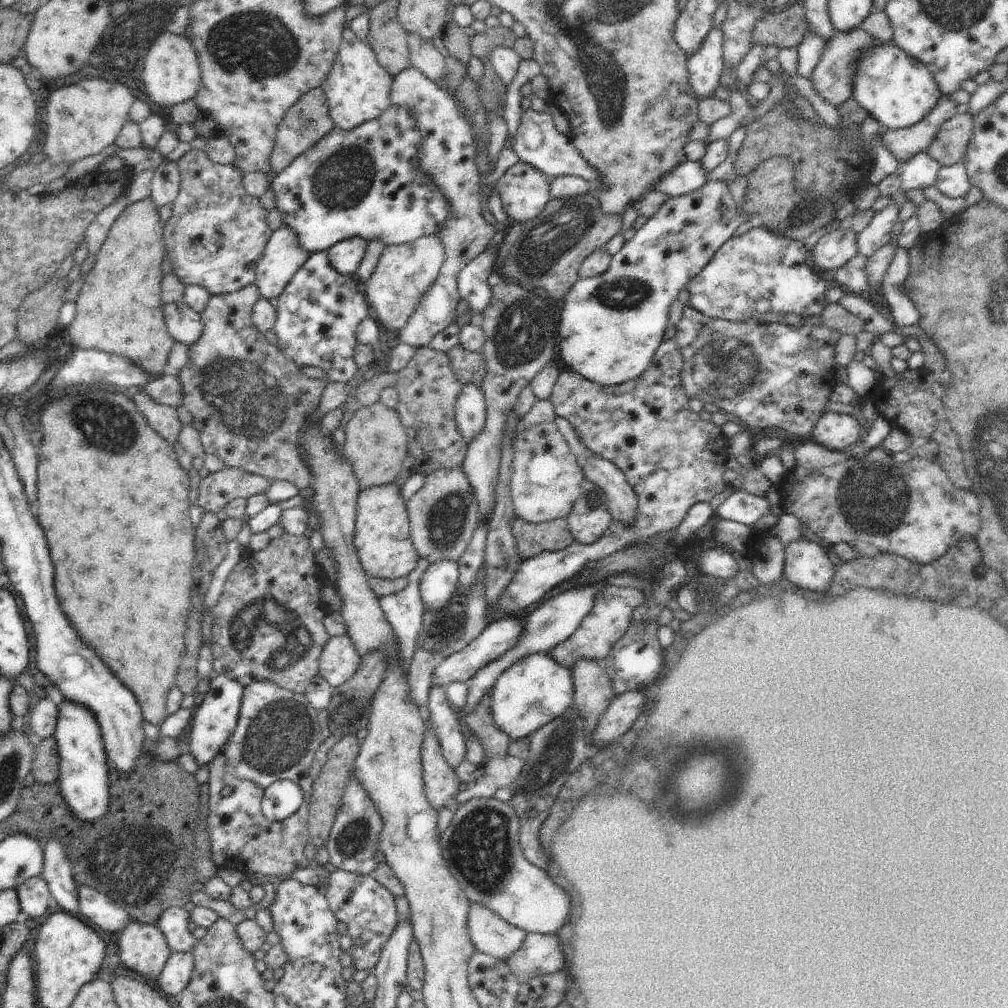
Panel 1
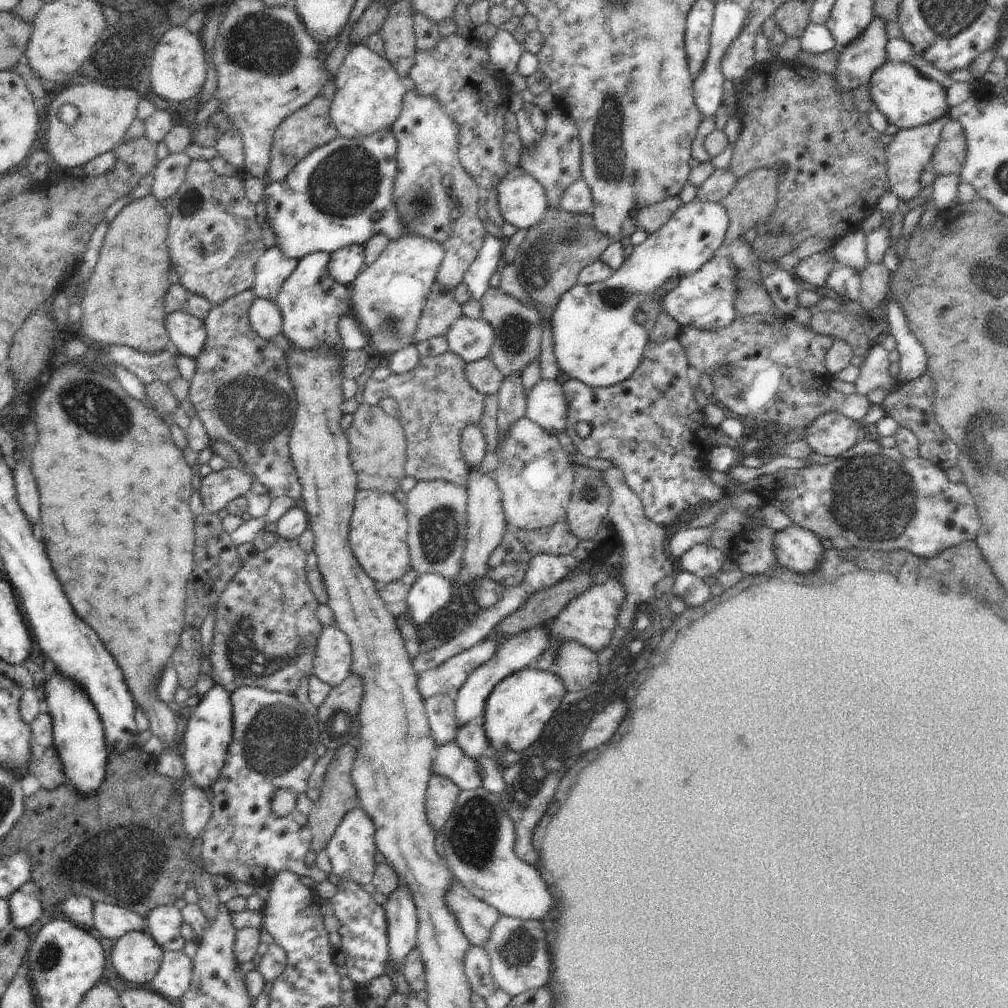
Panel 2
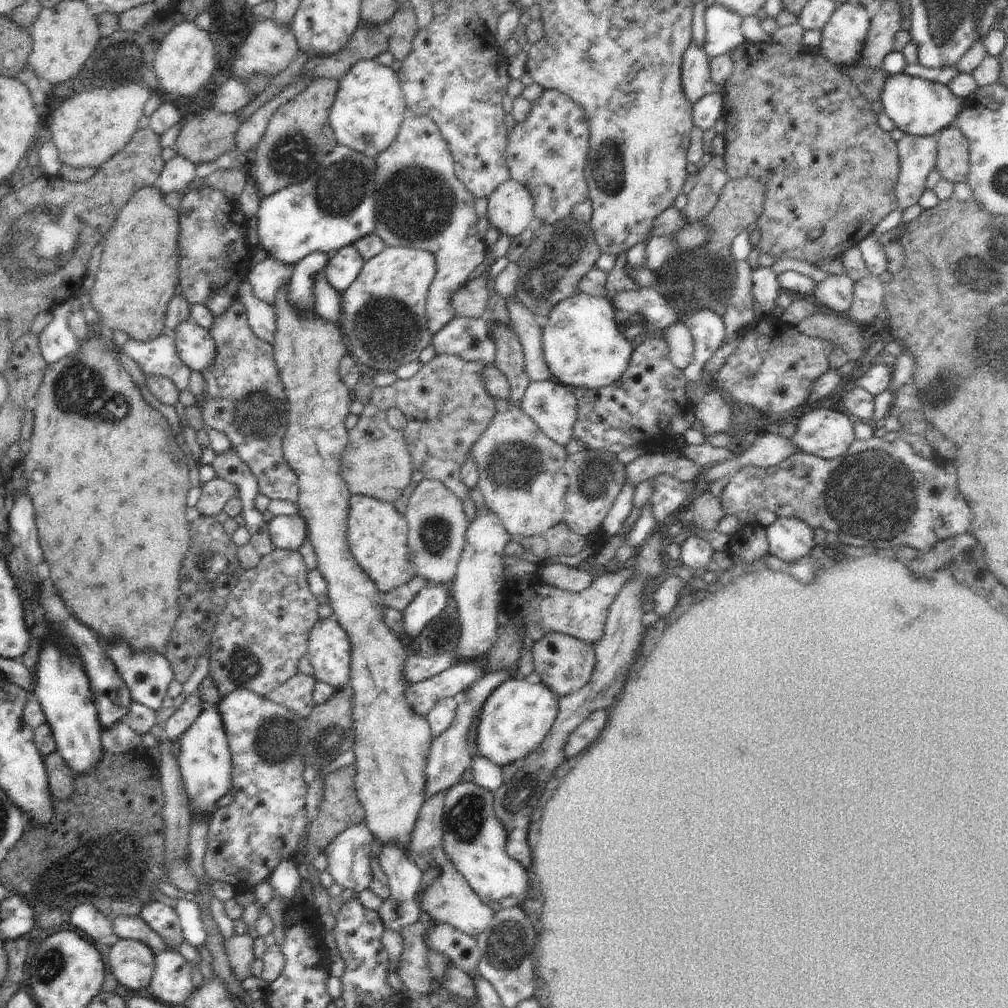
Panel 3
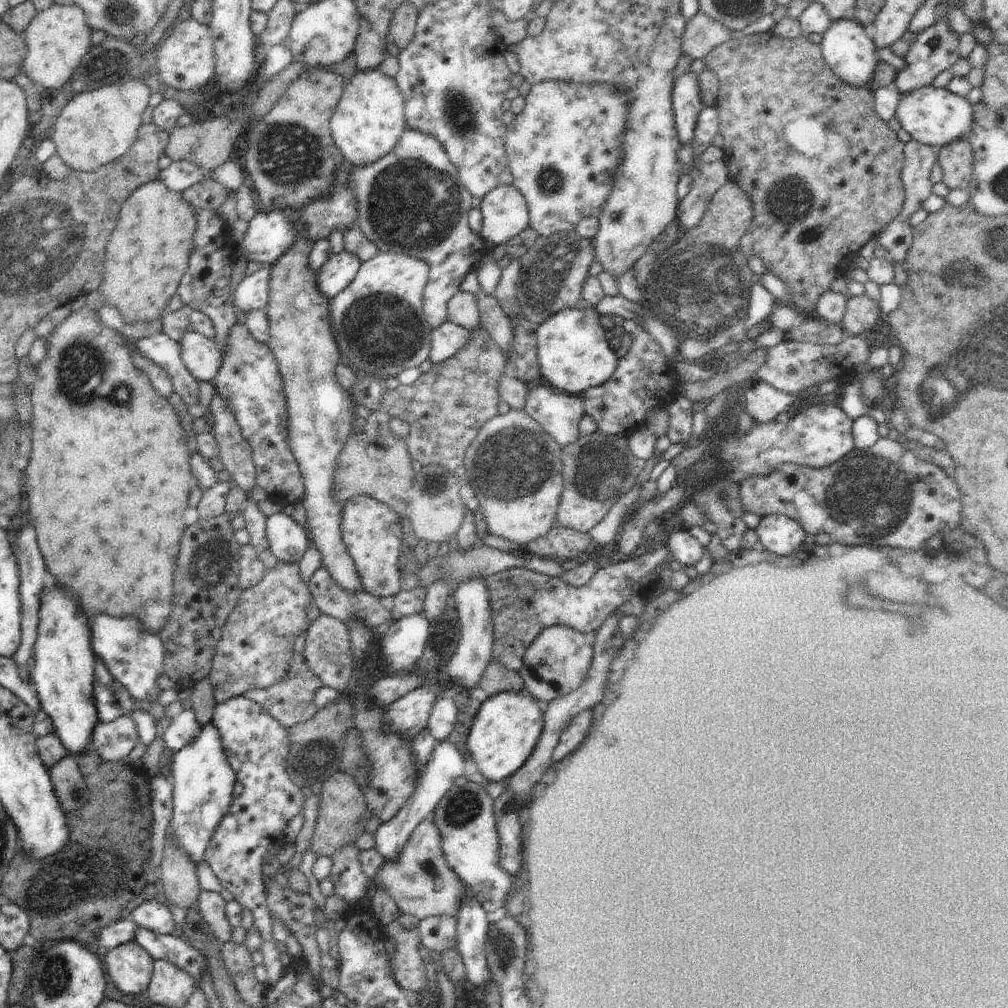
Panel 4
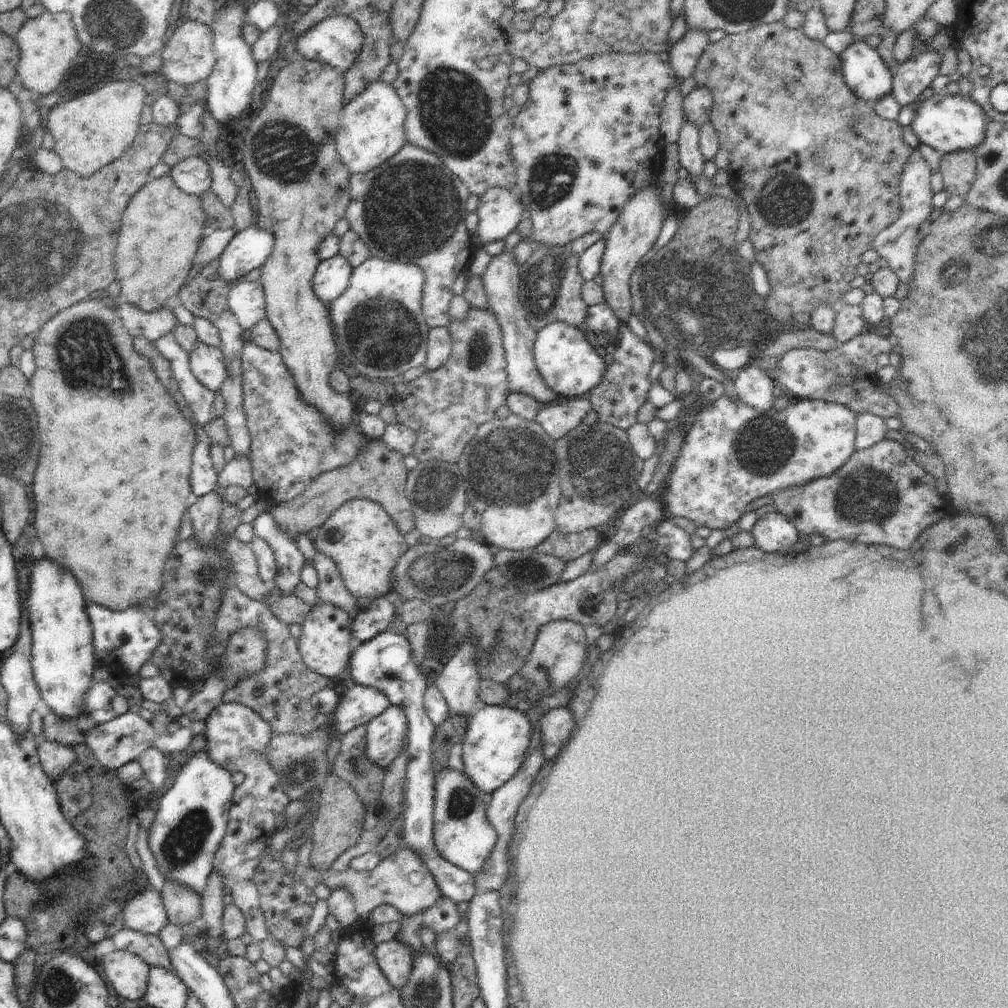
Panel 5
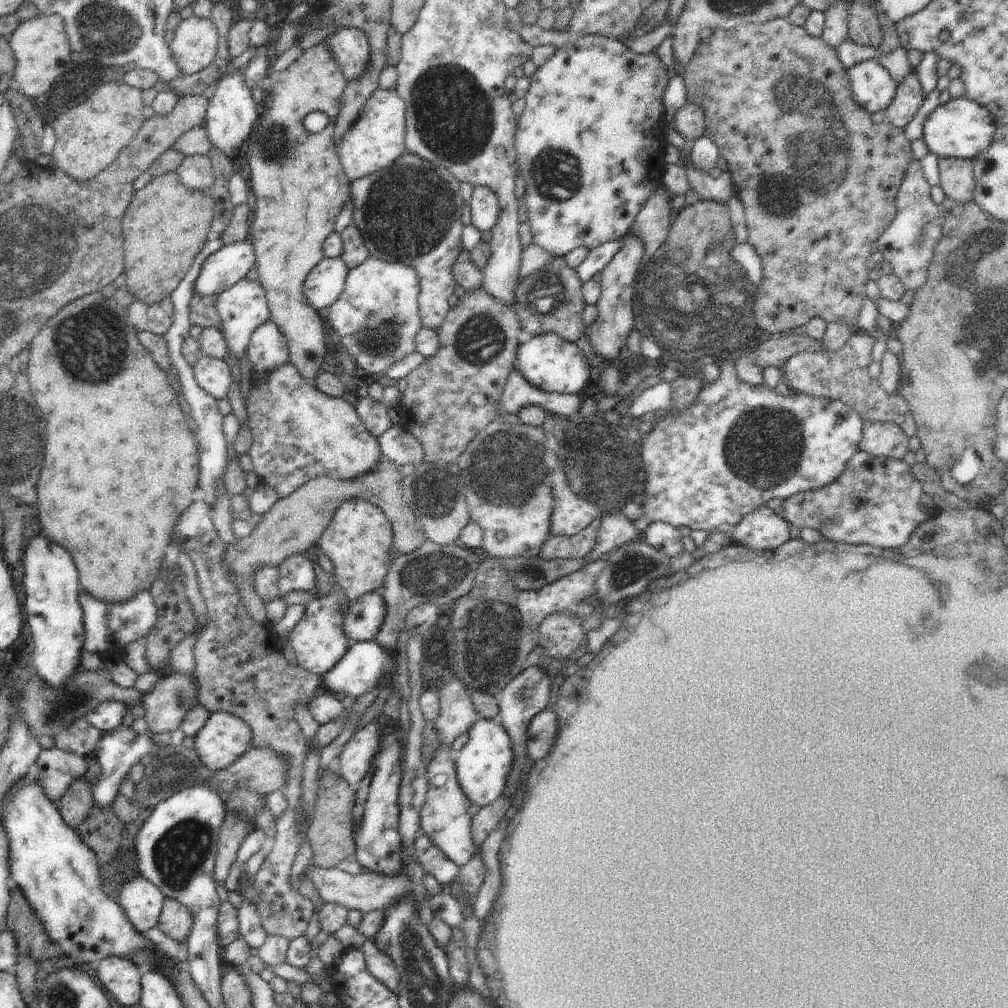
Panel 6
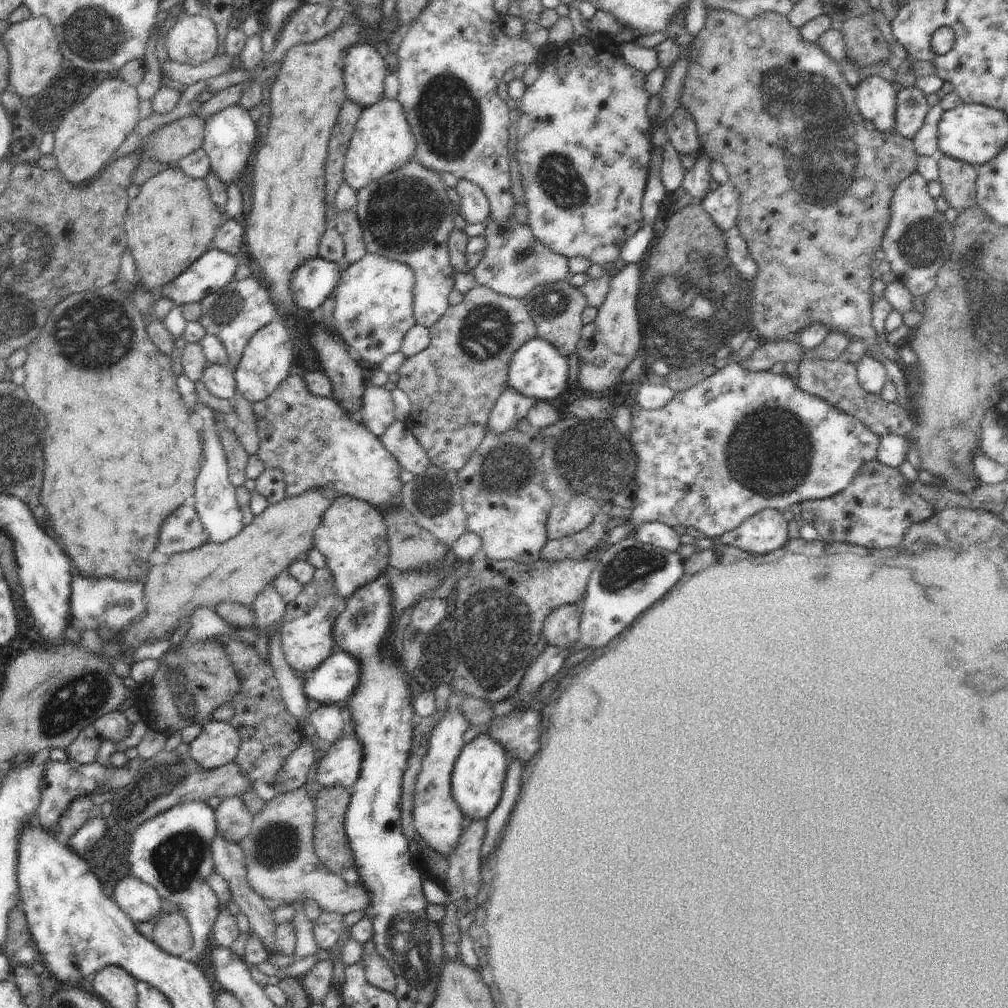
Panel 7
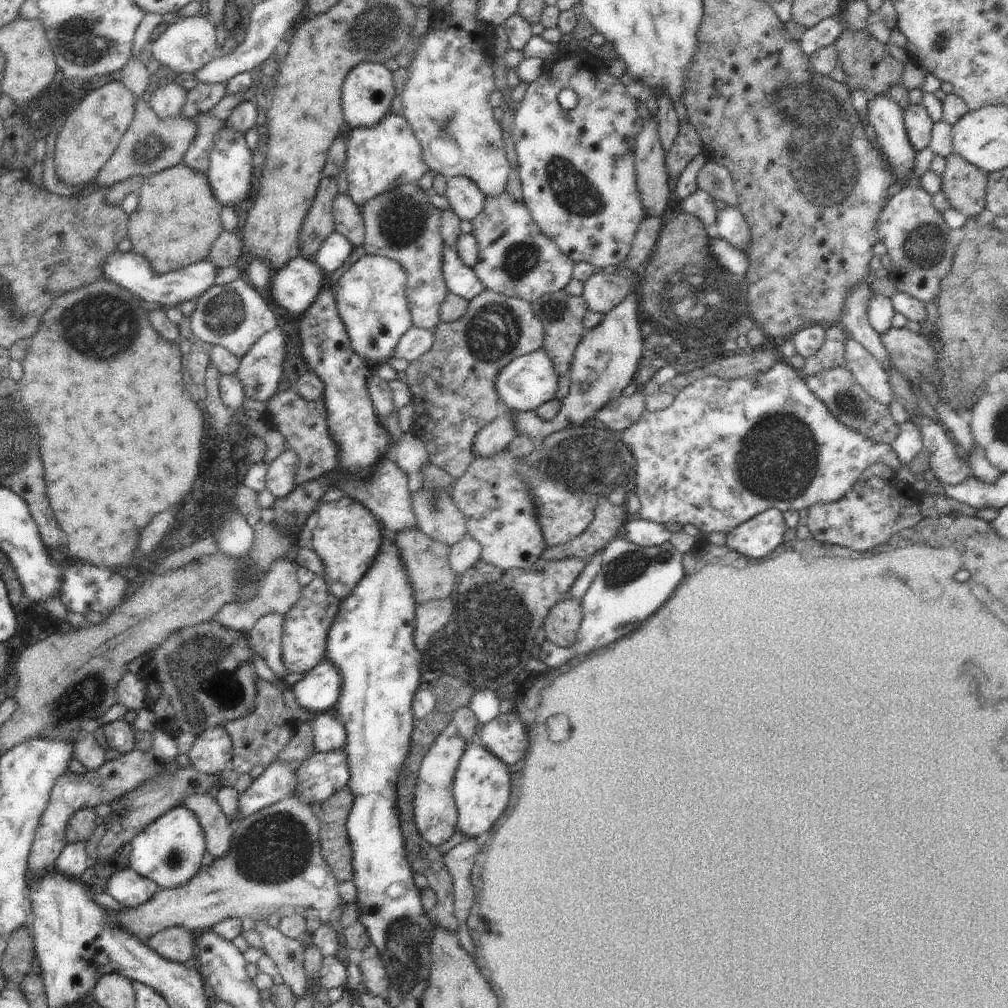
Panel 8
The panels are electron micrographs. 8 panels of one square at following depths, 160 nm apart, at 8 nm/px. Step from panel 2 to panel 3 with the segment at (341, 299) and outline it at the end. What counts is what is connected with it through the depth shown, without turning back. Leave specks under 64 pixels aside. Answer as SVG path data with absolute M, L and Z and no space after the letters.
M315 251L295 265L294 272L286 286L286 298L300 316L318 316L314 298L316 274L325 270L330 258L327 253Z

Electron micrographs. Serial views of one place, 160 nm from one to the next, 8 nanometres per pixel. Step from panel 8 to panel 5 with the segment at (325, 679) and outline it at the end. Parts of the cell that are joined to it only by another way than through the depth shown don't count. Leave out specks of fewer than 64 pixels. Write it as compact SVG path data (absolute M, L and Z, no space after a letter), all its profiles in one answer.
M392 630L382 631L373 639L363 643L354 644L353 653L349 660L352 680L357 685L375 688L382 692L391 705L401 708L407 720L407 739L409 742L406 755L408 756L407 771L405 773L406 793L404 843L420 857L442 895L458 902L470 902L478 892L475 888L475 880L471 873L446 860L436 848L433 839L433 808L434 808L434 783L435 774L431 773L433 761L432 739L435 724L428 718L423 705L424 689L428 686L430 678L424 671L418 670L412 656L409 639L400 632Z

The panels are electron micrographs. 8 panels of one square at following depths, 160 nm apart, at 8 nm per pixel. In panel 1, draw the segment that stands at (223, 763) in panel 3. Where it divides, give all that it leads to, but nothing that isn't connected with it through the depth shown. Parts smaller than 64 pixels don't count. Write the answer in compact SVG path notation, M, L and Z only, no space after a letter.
M214 675L210 681L210 690L205 694L204 700L198 705L198 710L192 717L192 730L190 732L190 754L198 766L208 766L214 757L221 751L222 746L236 730L237 720L244 687L235 680L224 675Z

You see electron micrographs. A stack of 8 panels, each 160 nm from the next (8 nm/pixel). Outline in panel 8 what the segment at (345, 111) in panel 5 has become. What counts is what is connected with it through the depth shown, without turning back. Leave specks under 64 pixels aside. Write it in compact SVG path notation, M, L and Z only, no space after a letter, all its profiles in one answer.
M392 112L375 127L354 129L347 142L347 159L343 170L347 172L347 194L359 207L374 197L404 186L418 184L429 170L423 160L420 142L406 117Z

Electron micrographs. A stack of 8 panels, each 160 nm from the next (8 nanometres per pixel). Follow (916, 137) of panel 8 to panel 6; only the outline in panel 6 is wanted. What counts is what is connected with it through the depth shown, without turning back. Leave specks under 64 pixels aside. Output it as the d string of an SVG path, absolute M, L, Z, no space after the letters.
M912 70L904 82L897 85L896 94L886 110L885 118L894 126L903 129L906 124L912 122L924 101L922 85Z

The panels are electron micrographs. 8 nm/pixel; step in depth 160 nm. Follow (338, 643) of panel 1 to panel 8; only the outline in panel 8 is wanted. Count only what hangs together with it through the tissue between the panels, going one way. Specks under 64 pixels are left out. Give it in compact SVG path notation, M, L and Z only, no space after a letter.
M316 575L313 581L302 589L300 598L284 615L281 634L281 659L289 674L306 674L319 662L325 660L327 634L338 612L341 600L329 591L322 575Z

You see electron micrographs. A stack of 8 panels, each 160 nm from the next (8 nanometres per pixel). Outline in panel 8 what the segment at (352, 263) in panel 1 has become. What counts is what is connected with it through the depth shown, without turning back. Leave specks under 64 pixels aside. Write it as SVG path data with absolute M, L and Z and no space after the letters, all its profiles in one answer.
M296 256L282 269L273 272L272 298L285 311L303 314L316 300L326 276L315 261Z

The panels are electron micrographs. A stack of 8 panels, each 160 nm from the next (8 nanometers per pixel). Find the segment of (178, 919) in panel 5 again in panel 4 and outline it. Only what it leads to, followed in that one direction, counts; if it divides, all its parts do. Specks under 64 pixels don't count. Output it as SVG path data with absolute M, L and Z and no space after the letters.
M167 832L163 862L158 873L159 887L165 898L183 910L195 906L202 891L197 866L182 848L173 845L173 836Z

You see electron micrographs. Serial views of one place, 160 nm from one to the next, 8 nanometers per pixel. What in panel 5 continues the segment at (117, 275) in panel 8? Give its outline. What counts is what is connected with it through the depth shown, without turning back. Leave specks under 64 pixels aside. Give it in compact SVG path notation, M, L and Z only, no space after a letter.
M256 225L235 234L219 256L219 277L230 284L254 268L261 268L261 264L270 256L274 243L274 235L260 230Z

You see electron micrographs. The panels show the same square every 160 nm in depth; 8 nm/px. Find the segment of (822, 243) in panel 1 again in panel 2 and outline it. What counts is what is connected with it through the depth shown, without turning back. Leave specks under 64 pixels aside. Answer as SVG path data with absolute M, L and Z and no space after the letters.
M822 251L802 259L792 272L796 277L798 276L798 278L810 282L812 286L820 287L825 284L830 273L837 267L838 262L835 260L834 254L832 252L823 254Z

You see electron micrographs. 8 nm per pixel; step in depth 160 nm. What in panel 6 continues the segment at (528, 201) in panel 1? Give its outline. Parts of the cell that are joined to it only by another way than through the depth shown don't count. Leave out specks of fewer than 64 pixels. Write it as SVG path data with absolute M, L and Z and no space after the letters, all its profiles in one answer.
M484 185L473 187L470 206L471 224L480 232L491 230L502 212L496 193Z

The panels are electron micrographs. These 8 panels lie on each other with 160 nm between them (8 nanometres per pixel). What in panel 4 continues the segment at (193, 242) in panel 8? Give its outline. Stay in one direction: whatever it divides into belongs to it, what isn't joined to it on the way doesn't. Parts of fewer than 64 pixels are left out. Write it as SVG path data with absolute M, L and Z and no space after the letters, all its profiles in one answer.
M156 178L132 193L119 212L119 221L110 235L106 248L106 274L99 290L105 304L114 305L125 324L162 318L168 311L172 296L177 293L180 280L188 270L193 238L197 229L197 212L181 192L170 190L166 183Z

